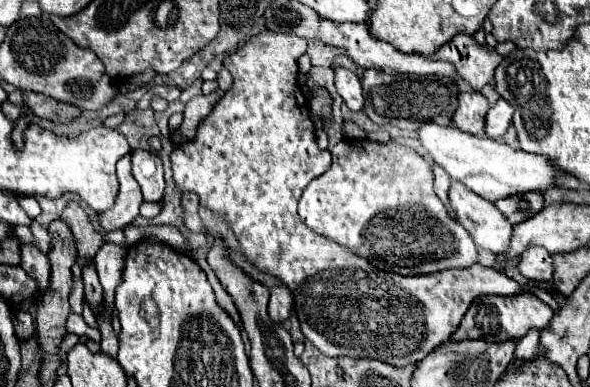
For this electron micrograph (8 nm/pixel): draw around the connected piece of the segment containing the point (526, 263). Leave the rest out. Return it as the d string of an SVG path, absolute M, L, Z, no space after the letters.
M529 247L519 261L519 273L531 281L551 281L553 279L553 263L551 255L541 247Z

